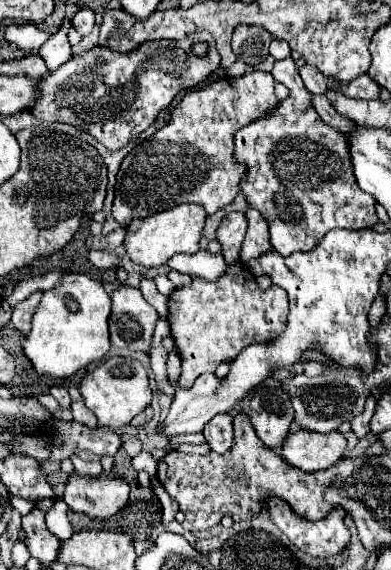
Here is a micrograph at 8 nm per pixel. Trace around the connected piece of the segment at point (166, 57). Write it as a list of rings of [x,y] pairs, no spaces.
[[[194,34],[182,40],[154,40],[144,42],[130,54],[118,54],[108,48],[94,46],[42,78],[42,96],[34,104],[32,114],[38,120],[74,124],[90,132],[108,150],[120,150],[140,136],[156,120],[156,116],[170,106],[180,90],[198,86],[218,70],[220,56],[196,56],[192,52],[194,42]]]

